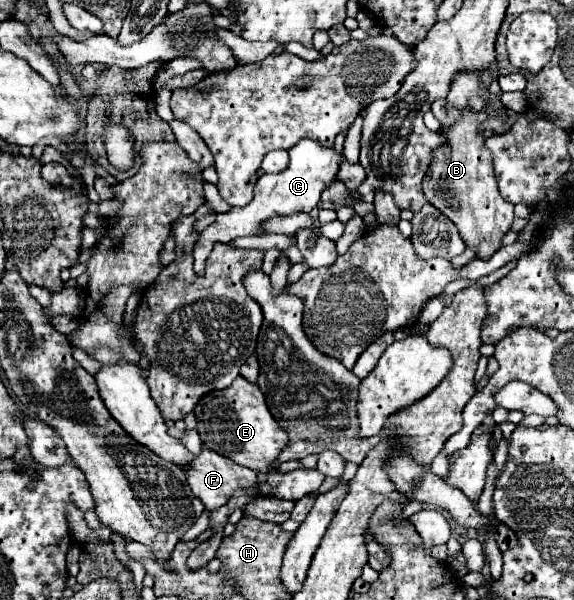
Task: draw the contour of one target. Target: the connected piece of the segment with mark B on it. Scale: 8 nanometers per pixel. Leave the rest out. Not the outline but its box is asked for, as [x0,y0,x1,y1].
[423,72,513,260]

